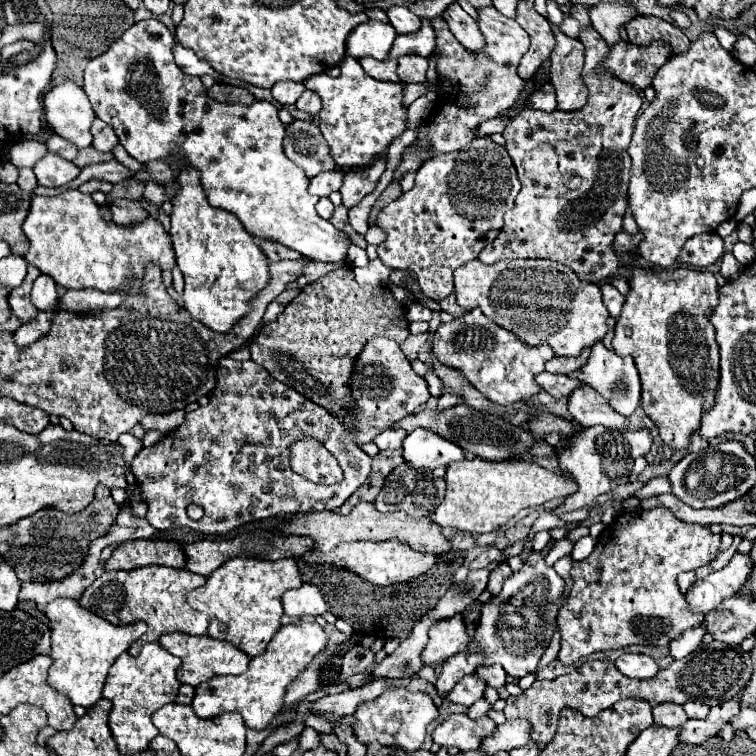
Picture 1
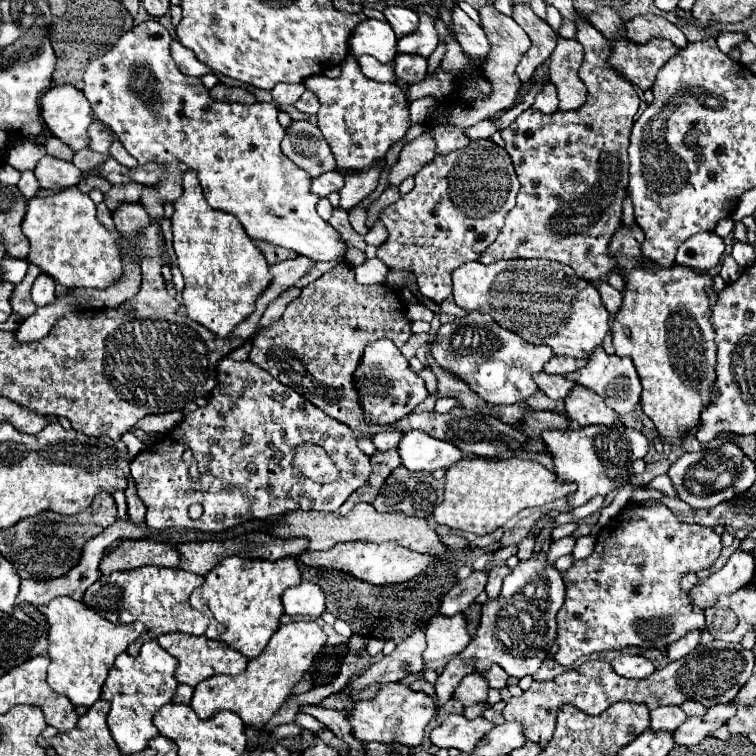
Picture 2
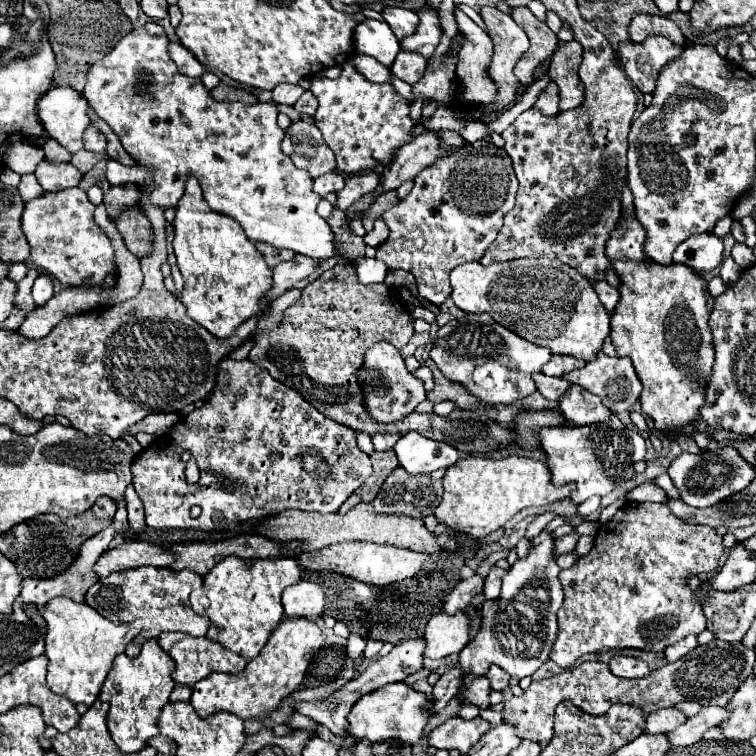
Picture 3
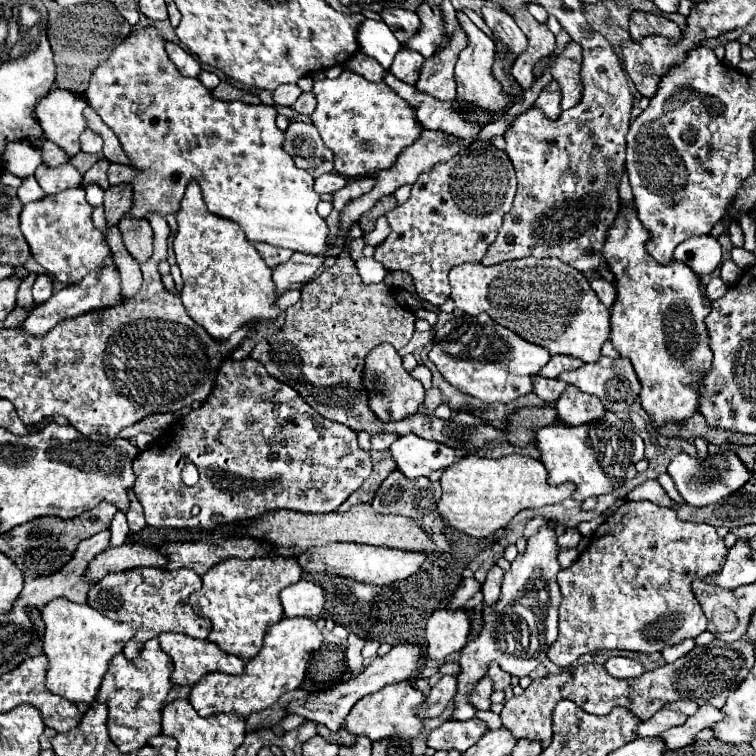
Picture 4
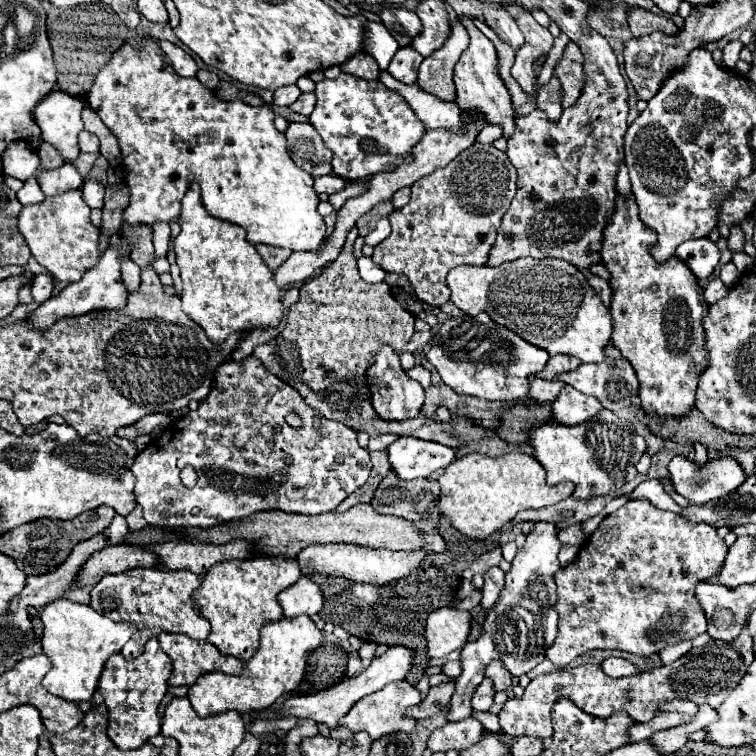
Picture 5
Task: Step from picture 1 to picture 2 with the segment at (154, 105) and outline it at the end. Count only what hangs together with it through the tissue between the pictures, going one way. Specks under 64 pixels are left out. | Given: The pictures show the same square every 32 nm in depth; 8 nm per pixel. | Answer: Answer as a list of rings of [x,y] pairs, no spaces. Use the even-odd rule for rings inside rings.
[[[148,20],[132,28],[108,54],[88,64],[82,90],[98,120],[112,128],[126,152],[134,156],[138,164],[156,162],[166,168],[166,174],[160,176],[154,186],[158,190],[160,202],[174,204],[182,192],[184,172],[192,170],[198,174],[208,204],[216,210],[236,216],[252,240],[264,240],[294,250],[296,254],[308,256],[316,262],[340,260],[344,254],[344,242],[340,240],[338,232],[318,216],[316,204],[320,196],[310,192],[312,178],[280,150],[284,128],[276,120],[276,106],[266,102],[256,102],[250,106],[214,102],[200,78],[184,76],[176,68],[170,56],[170,42],[172,38],[168,30],[156,20]]]

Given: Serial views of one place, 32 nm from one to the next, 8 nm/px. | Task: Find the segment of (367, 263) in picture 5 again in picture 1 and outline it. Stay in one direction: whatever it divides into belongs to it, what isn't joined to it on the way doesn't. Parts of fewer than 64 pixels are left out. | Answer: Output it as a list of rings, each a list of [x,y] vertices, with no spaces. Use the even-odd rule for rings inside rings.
[[[376,258],[364,266],[364,268],[354,268],[354,274],[356,274],[356,282],[366,286],[366,284],[372,284],[372,286],[384,286],[388,284],[388,278],[392,269],[388,268],[379,258]]]

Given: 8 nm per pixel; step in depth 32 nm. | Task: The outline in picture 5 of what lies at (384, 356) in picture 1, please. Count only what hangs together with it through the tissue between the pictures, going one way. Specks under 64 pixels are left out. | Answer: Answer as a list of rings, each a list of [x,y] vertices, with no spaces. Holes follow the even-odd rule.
[[[382,346],[376,354],[376,362],[368,370],[368,382],[372,392],[372,406],[384,420],[406,420],[416,418],[420,414],[422,402],[424,402],[424,388],[406,376],[406,372],[400,366],[398,354],[390,346]]]

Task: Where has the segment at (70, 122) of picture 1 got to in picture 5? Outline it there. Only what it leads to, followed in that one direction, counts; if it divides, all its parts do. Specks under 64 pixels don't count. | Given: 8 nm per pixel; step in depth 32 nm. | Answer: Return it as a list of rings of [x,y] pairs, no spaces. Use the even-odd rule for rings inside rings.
[[[66,92],[48,94],[36,108],[34,120],[40,126],[42,142],[52,144],[66,162],[74,162],[80,154],[78,150],[78,132],[82,124],[82,100]]]

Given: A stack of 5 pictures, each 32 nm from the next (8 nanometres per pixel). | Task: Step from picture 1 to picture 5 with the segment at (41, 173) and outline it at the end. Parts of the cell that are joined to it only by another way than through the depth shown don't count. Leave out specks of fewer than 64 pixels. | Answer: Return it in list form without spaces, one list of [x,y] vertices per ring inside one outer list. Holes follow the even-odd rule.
[[[62,164],[56,170],[42,172],[38,178],[38,184],[44,196],[58,196],[68,190],[80,190],[84,184],[84,178],[78,174],[78,170],[72,164]]]

